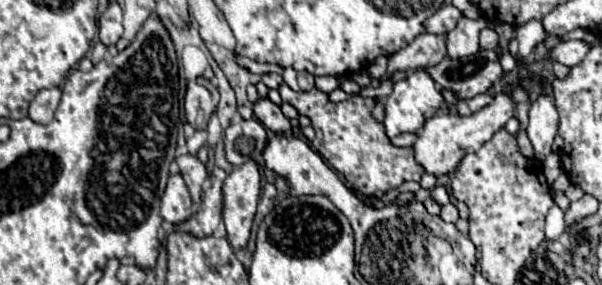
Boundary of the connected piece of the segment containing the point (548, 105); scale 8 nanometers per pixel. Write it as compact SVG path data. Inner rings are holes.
M542 93L530 105L530 123L528 123L528 137L534 145L536 159L544 159L552 151L552 141L558 133L560 115L554 107L554 95Z

